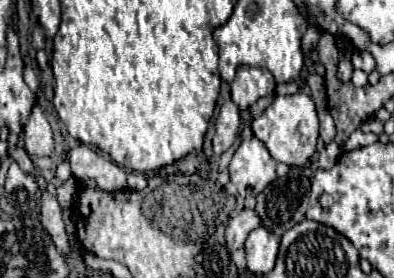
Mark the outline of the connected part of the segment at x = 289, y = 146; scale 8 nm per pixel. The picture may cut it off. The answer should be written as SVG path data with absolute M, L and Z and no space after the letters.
M295 93L287 97L277 95L273 103L259 117L253 119L253 135L263 141L277 163L303 165L315 153L315 145L319 139L319 119L313 99L305 93Z

